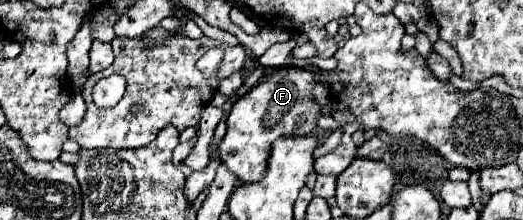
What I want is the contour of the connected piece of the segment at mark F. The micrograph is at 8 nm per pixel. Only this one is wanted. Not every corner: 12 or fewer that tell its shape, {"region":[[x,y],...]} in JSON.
{"region":[[274,69],[240,97],[218,145],[260,181],[278,137],[316,131],[314,75]]}

